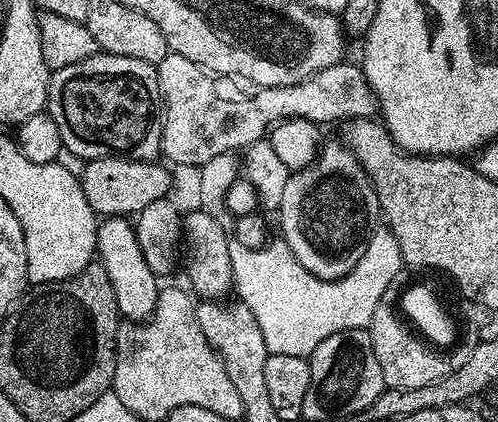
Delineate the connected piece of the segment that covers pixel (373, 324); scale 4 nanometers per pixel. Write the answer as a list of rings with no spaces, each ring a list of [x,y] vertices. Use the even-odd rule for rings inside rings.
[[[392,293],[385,294],[383,300],[375,308],[375,316],[369,321],[367,327],[371,336],[371,348],[375,348],[379,368],[383,368],[383,380],[386,387],[391,390],[402,390],[435,384],[435,380],[449,374],[447,360],[437,358],[437,353],[427,350],[422,345],[422,341],[409,328],[403,326],[394,302]]]

